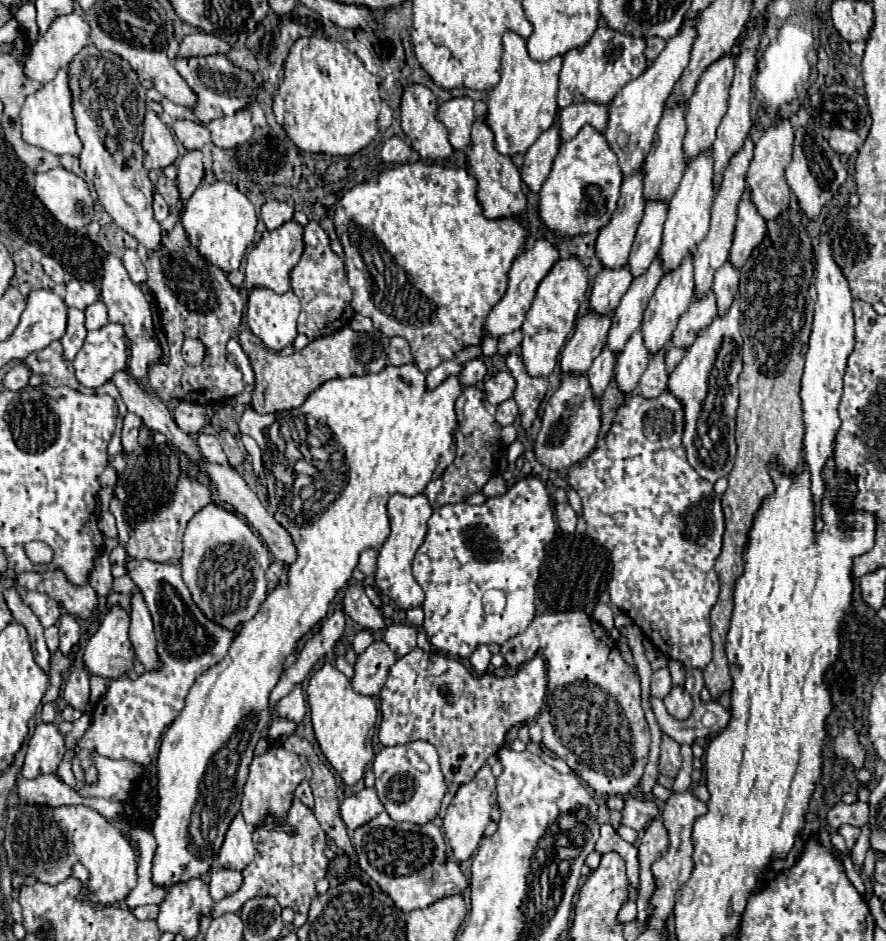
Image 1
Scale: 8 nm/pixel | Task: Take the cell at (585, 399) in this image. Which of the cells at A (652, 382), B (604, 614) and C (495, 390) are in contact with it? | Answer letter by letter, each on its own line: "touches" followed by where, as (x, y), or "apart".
A: apart
B: apart
C: apart

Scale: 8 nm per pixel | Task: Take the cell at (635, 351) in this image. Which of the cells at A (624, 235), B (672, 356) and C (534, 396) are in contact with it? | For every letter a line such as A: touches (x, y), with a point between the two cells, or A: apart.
A: apart
B: apart
C: apart

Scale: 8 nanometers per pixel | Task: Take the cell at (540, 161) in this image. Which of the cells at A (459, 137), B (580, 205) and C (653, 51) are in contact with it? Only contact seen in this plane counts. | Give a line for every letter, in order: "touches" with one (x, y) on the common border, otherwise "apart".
A: apart
B: touches (550, 168)
C: apart

